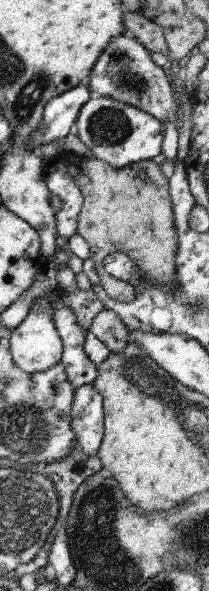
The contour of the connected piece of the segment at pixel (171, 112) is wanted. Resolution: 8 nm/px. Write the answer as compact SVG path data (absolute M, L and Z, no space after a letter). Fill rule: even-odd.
M122 34L107 44L89 76L88 86L93 96L111 96L148 112L161 123L170 120L181 125L176 118L176 94L170 87L168 77L162 67L152 60L151 52L136 37L128 38Z

